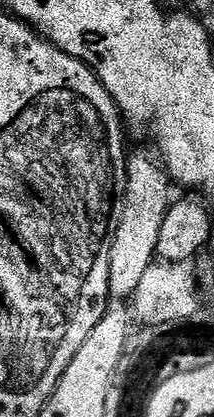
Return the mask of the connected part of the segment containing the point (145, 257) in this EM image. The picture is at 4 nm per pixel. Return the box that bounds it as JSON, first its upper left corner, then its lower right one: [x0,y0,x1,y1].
[109,152,173,303]

